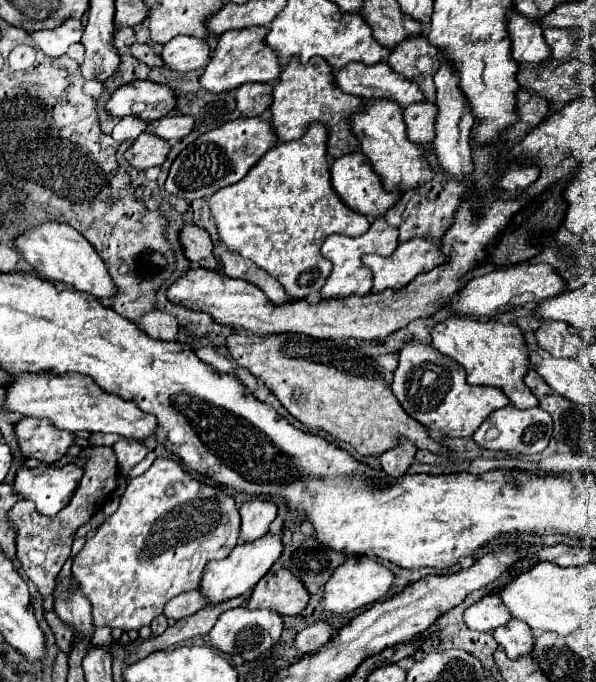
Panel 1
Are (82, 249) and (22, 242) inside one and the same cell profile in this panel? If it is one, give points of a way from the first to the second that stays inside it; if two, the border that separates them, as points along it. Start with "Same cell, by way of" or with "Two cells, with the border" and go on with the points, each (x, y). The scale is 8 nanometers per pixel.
Same cell, by way of (61, 247)

